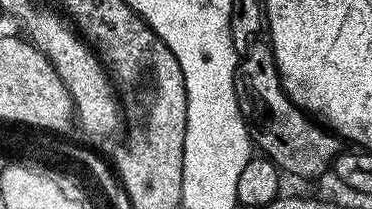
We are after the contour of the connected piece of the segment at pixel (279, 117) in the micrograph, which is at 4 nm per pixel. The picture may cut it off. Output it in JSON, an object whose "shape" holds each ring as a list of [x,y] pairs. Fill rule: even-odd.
{"shape":[[[254,41],[248,51],[240,56],[233,76],[235,97],[239,101],[245,124],[249,127],[249,138],[264,158],[272,159],[273,164],[280,167],[286,176],[321,175],[330,170],[333,160],[339,154],[338,136],[330,133],[324,126],[316,127],[312,123],[314,120],[290,101],[281,85],[277,64],[273,62],[273,49],[268,42]]]}

